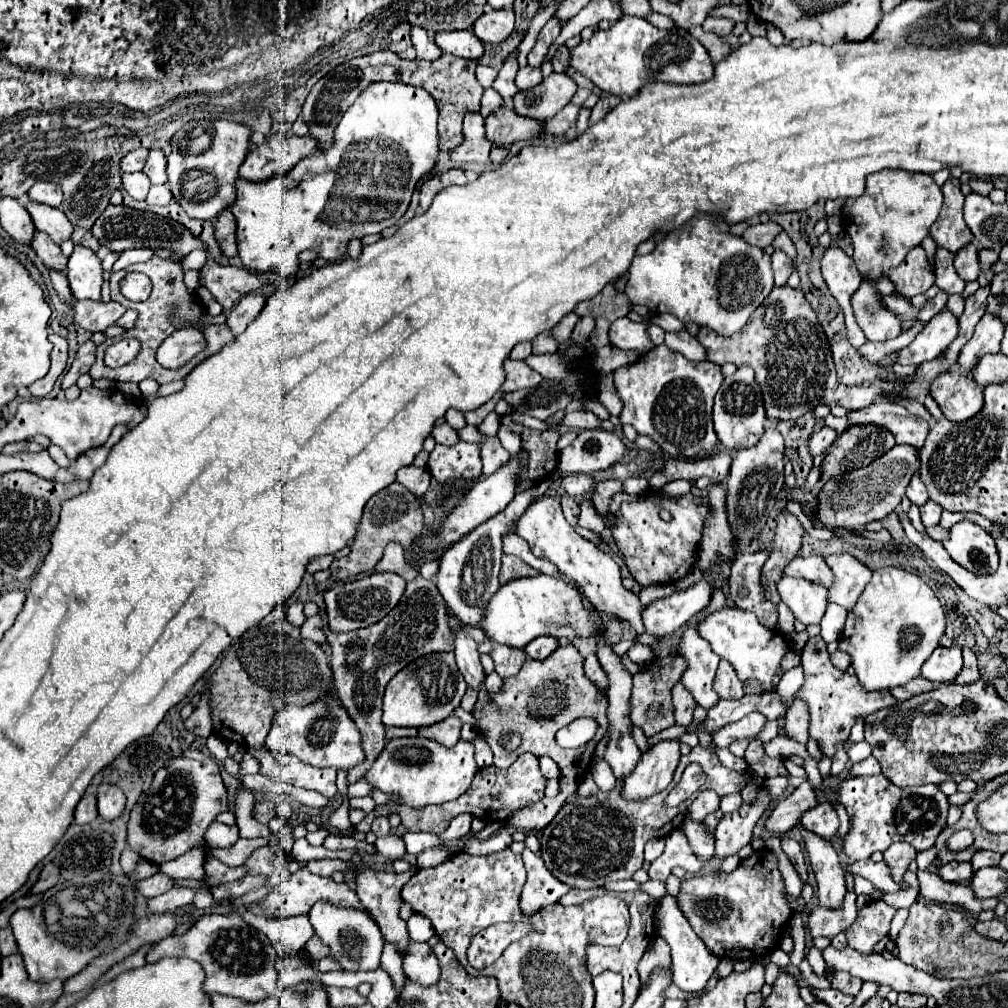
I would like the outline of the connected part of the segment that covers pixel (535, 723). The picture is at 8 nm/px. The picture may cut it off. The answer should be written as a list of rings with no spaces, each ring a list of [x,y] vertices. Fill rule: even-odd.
[[[567,644],[567,646],[559,646],[547,660],[539,662],[533,658],[527,658],[519,674],[505,678],[503,692],[493,694],[489,698],[491,698],[491,704],[483,712],[473,712],[473,714],[479,718],[477,728],[487,738],[495,754],[493,764],[497,768],[511,766],[517,760],[517,756],[523,752],[531,752],[535,756],[551,756],[559,764],[559,770],[561,770],[559,796],[543,798],[537,804],[527,806],[509,818],[509,824],[513,828],[521,828],[527,832],[541,832],[557,816],[565,800],[575,794],[577,780],[587,772],[595,746],[607,732],[607,692],[601,690],[595,682],[591,682],[585,676],[581,666],[581,654],[575,650],[573,644]],[[581,716],[591,716],[599,722],[599,730],[595,738],[587,742],[583,748],[575,748],[575,750],[559,748],[555,742],[555,732]],[[509,734],[521,736],[521,746],[517,750],[505,750],[501,746],[501,740]]]

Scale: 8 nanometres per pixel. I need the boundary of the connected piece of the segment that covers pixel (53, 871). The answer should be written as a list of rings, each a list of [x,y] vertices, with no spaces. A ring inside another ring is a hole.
[[[45,864],[39,874],[39,880],[31,886],[31,894],[43,894],[51,886],[55,886],[57,880],[59,880],[59,868],[55,864]]]

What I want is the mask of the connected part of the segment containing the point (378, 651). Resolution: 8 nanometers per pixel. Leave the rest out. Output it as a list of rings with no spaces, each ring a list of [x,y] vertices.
[[[417,576],[415,580],[407,582],[407,590],[399,604],[377,624],[351,630],[351,632],[329,632],[327,642],[331,646],[331,666],[335,670],[335,688],[343,708],[349,712],[351,720],[357,724],[363,750],[367,760],[349,770],[347,780],[353,784],[357,782],[363,772],[371,768],[379,752],[385,748],[385,726],[381,722],[381,704],[383,704],[383,690],[387,682],[407,664],[423,654],[433,652],[449,652],[455,646],[455,634],[451,632],[451,616],[447,612],[447,604],[443,596],[439,596],[437,586]]]

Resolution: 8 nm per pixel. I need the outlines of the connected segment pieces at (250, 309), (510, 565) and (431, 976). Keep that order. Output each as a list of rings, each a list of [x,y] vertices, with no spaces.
[[[247,294],[243,296],[233,310],[227,314],[227,326],[231,328],[233,334],[241,334],[245,332],[245,328],[249,326],[249,322],[253,322],[259,312],[265,306],[265,298],[263,296],[255,296],[255,294]]]
[[[503,556],[503,566],[501,566],[501,574],[499,574],[499,584],[507,584],[513,580],[513,576],[517,578],[525,578],[525,576],[537,576],[539,570],[531,568],[529,564],[525,564],[523,560],[515,558],[515,556]]]
[[[411,942],[407,956],[403,958],[403,970],[407,978],[417,984],[431,986],[439,982],[439,960],[427,942]]]

